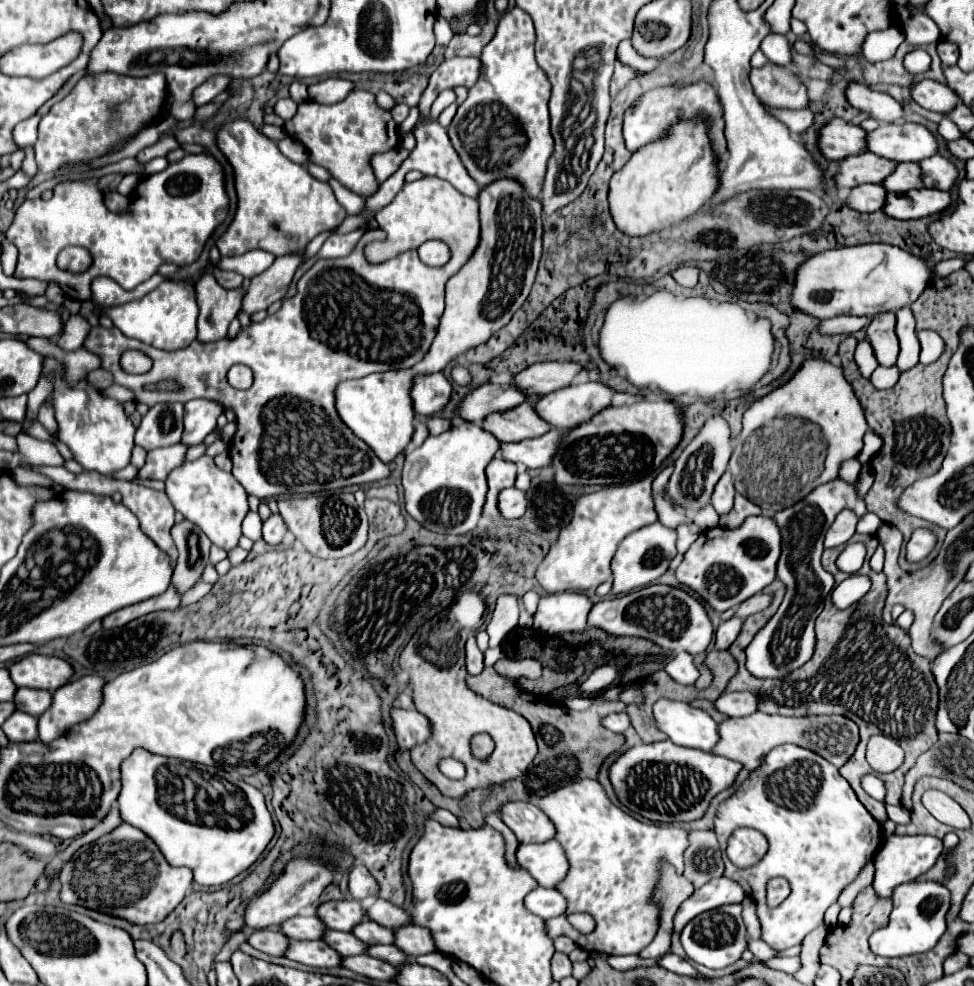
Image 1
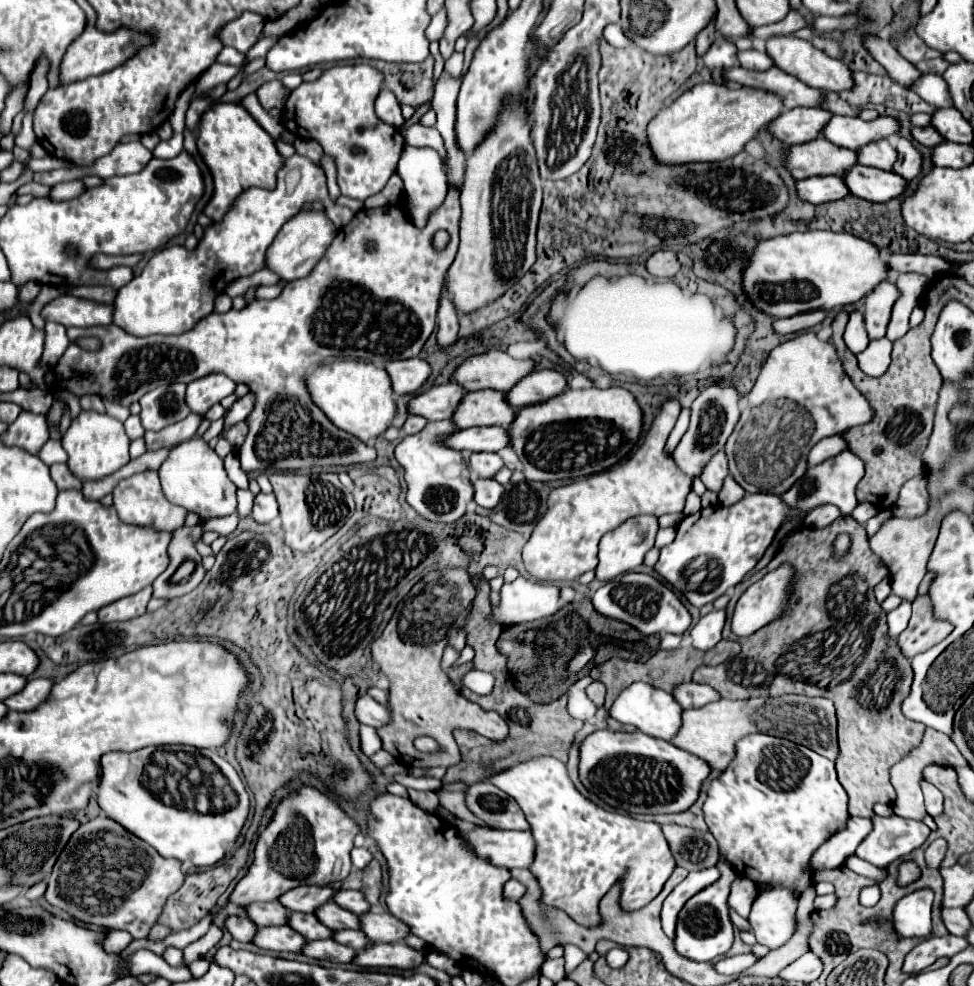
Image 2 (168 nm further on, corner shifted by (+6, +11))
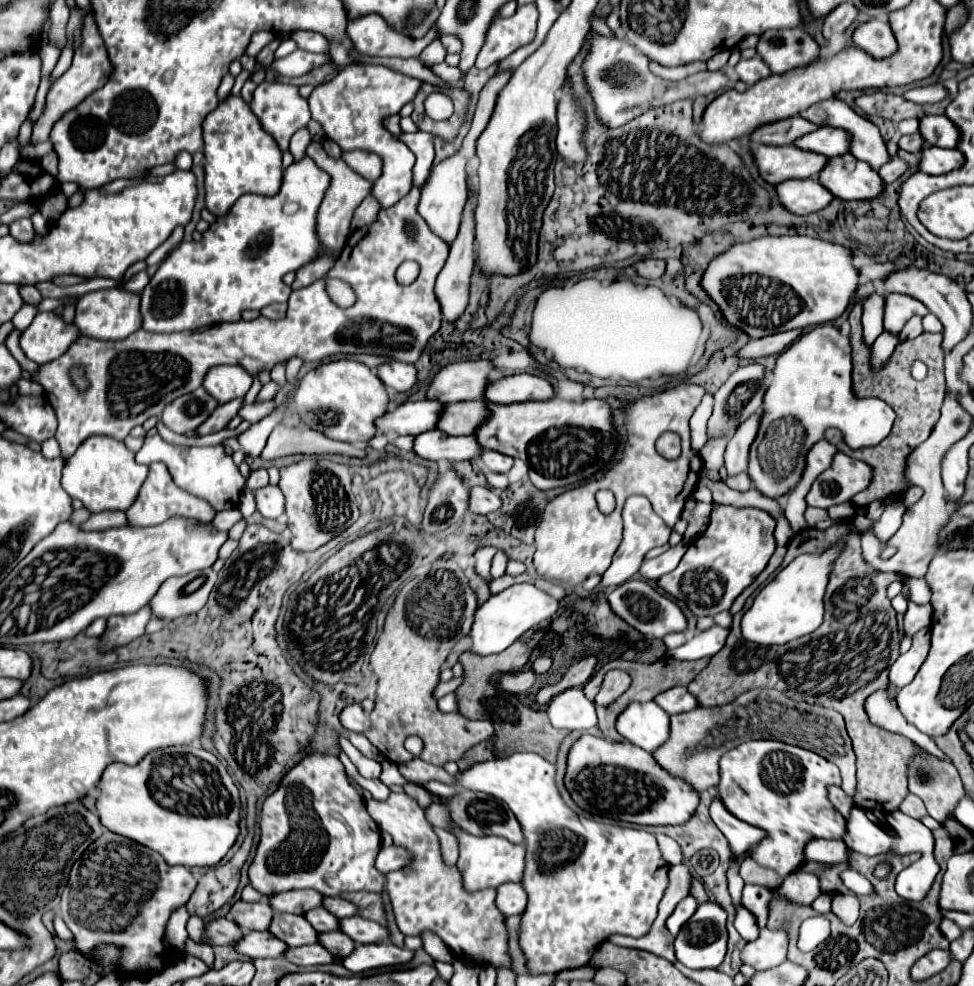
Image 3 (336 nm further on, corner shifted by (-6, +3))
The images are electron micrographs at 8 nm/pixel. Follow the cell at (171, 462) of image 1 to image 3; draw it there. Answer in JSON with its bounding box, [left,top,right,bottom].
[196,398,244,436]

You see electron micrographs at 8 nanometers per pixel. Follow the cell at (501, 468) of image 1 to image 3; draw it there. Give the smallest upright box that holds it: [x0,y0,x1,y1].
[482,450,514,474]

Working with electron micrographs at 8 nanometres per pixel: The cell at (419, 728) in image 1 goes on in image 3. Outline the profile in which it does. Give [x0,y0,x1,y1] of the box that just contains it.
[340,704,370,732]

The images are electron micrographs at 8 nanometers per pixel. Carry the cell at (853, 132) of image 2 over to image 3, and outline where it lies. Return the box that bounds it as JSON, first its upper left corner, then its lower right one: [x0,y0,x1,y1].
[794,126,848,158]

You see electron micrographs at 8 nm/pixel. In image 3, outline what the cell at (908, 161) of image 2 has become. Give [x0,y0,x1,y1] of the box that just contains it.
[878,158,906,182]

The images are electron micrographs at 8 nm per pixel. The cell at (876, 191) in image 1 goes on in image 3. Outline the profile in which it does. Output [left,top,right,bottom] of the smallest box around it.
[776,180,834,214]

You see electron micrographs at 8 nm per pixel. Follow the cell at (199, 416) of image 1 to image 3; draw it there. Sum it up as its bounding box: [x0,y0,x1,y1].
[202,366,252,402]

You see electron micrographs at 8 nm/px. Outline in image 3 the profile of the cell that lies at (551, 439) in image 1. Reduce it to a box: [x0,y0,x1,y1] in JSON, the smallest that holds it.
[412,430,482,460]

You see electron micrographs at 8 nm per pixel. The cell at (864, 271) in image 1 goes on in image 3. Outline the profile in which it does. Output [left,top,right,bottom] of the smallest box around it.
[700,236,858,338]

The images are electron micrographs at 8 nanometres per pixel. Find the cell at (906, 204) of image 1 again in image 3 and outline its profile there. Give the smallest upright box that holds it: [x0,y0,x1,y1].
[818,154,882,200]

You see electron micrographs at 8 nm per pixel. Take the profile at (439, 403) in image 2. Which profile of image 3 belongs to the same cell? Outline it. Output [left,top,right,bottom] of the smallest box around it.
[374,400,442,436]

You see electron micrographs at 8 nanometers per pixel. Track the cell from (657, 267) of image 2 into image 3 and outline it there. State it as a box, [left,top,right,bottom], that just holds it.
[634,258,666,278]

